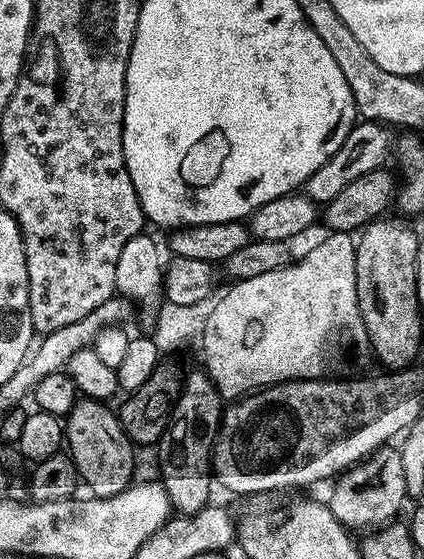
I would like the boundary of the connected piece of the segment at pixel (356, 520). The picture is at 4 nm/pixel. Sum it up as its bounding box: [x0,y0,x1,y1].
[327,445,406,533]

